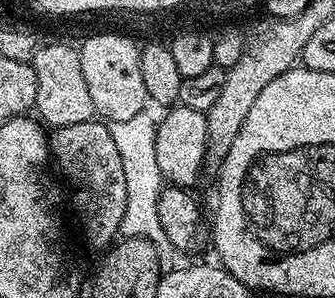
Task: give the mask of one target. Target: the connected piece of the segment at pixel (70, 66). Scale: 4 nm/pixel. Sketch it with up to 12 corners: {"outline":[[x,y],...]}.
{"outline":[[78,47],[34,52],[36,115],[47,128],[95,118]]}

